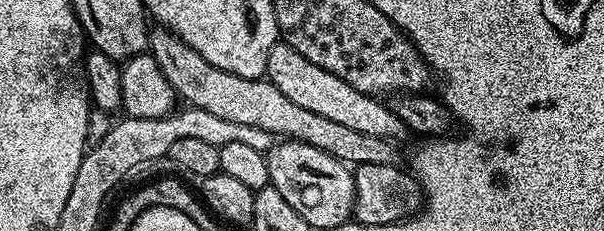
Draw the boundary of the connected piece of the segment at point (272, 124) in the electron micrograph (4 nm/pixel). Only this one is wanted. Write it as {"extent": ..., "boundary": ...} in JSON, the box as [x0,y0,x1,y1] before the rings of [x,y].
{"extent":[149,26,405,168],"boundary":[[[162,26],[156,27],[150,33],[149,55],[157,62],[161,74],[169,78],[169,86],[173,86],[176,97],[184,105],[206,110],[216,118],[225,118],[225,122],[237,122],[240,126],[257,126],[257,130],[265,130],[273,138],[300,140],[309,146],[317,146],[325,150],[325,154],[343,161],[348,166],[372,164],[398,168],[404,163],[405,156],[399,153],[396,143],[385,138],[373,138],[373,134],[361,134],[329,118],[313,114],[312,111],[297,106],[297,102],[285,98],[285,94],[281,94],[281,90],[277,90],[277,86],[273,86],[266,78],[254,80],[229,74],[229,70],[221,70],[221,66],[205,62],[205,58],[201,58],[197,50],[181,42],[181,38],[177,38]]]}

